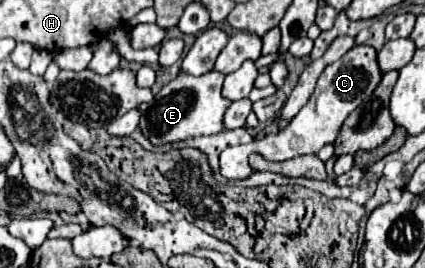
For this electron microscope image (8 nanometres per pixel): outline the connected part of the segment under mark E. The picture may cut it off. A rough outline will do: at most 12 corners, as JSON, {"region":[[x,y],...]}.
{"region":[[219,71],[179,73],[151,103],[141,131],[173,143],[223,131],[231,105]]}

